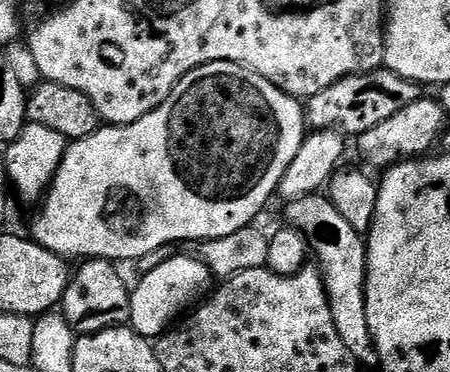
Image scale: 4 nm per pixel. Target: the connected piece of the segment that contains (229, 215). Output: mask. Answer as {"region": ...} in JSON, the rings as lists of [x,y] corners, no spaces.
{"region":[[[222,60],[221,62],[209,62],[205,66],[197,66],[173,86],[169,98],[157,106],[145,118],[137,118],[132,124],[118,126],[103,126],[92,136],[86,136],[84,140],[76,140],[68,147],[65,158],[61,162],[59,172],[54,182],[48,188],[46,196],[41,201],[43,209],[39,217],[31,224],[30,235],[40,244],[64,258],[79,256],[78,258],[94,258],[96,260],[131,260],[138,262],[145,258],[145,254],[153,254],[153,250],[161,250],[175,244],[183,244],[186,240],[202,242],[213,238],[225,238],[236,230],[250,228],[255,220],[263,212],[263,207],[270,202],[279,191],[279,183],[289,170],[289,162],[297,158],[297,150],[301,150],[304,136],[308,135],[309,125],[305,115],[305,108],[296,97],[285,94],[273,82],[261,78],[252,68],[241,66],[237,62]]]}

